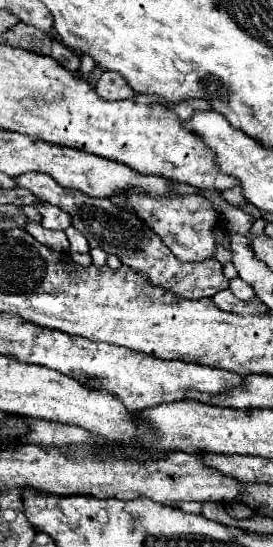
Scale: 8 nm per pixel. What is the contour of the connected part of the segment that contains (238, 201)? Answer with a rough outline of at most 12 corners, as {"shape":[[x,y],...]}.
{"shape":[[233,187],[223,191],[223,197],[227,203],[241,207],[245,205],[241,187]]}

